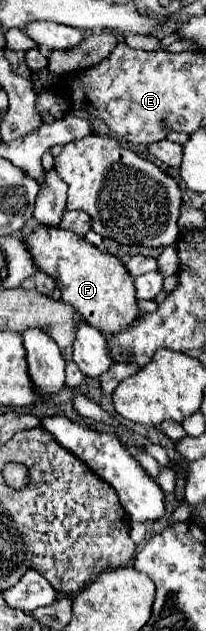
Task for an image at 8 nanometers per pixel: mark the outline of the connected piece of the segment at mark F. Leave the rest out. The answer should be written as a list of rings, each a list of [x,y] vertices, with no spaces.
[[[37,226],[37,230],[21,236],[21,240],[25,242],[35,266],[55,278],[63,302],[73,306],[91,326],[105,334],[117,334],[125,330],[137,316],[141,316],[135,304],[137,298],[133,278],[129,272],[125,272],[125,266],[117,256],[101,252],[77,234],[57,226]]]

